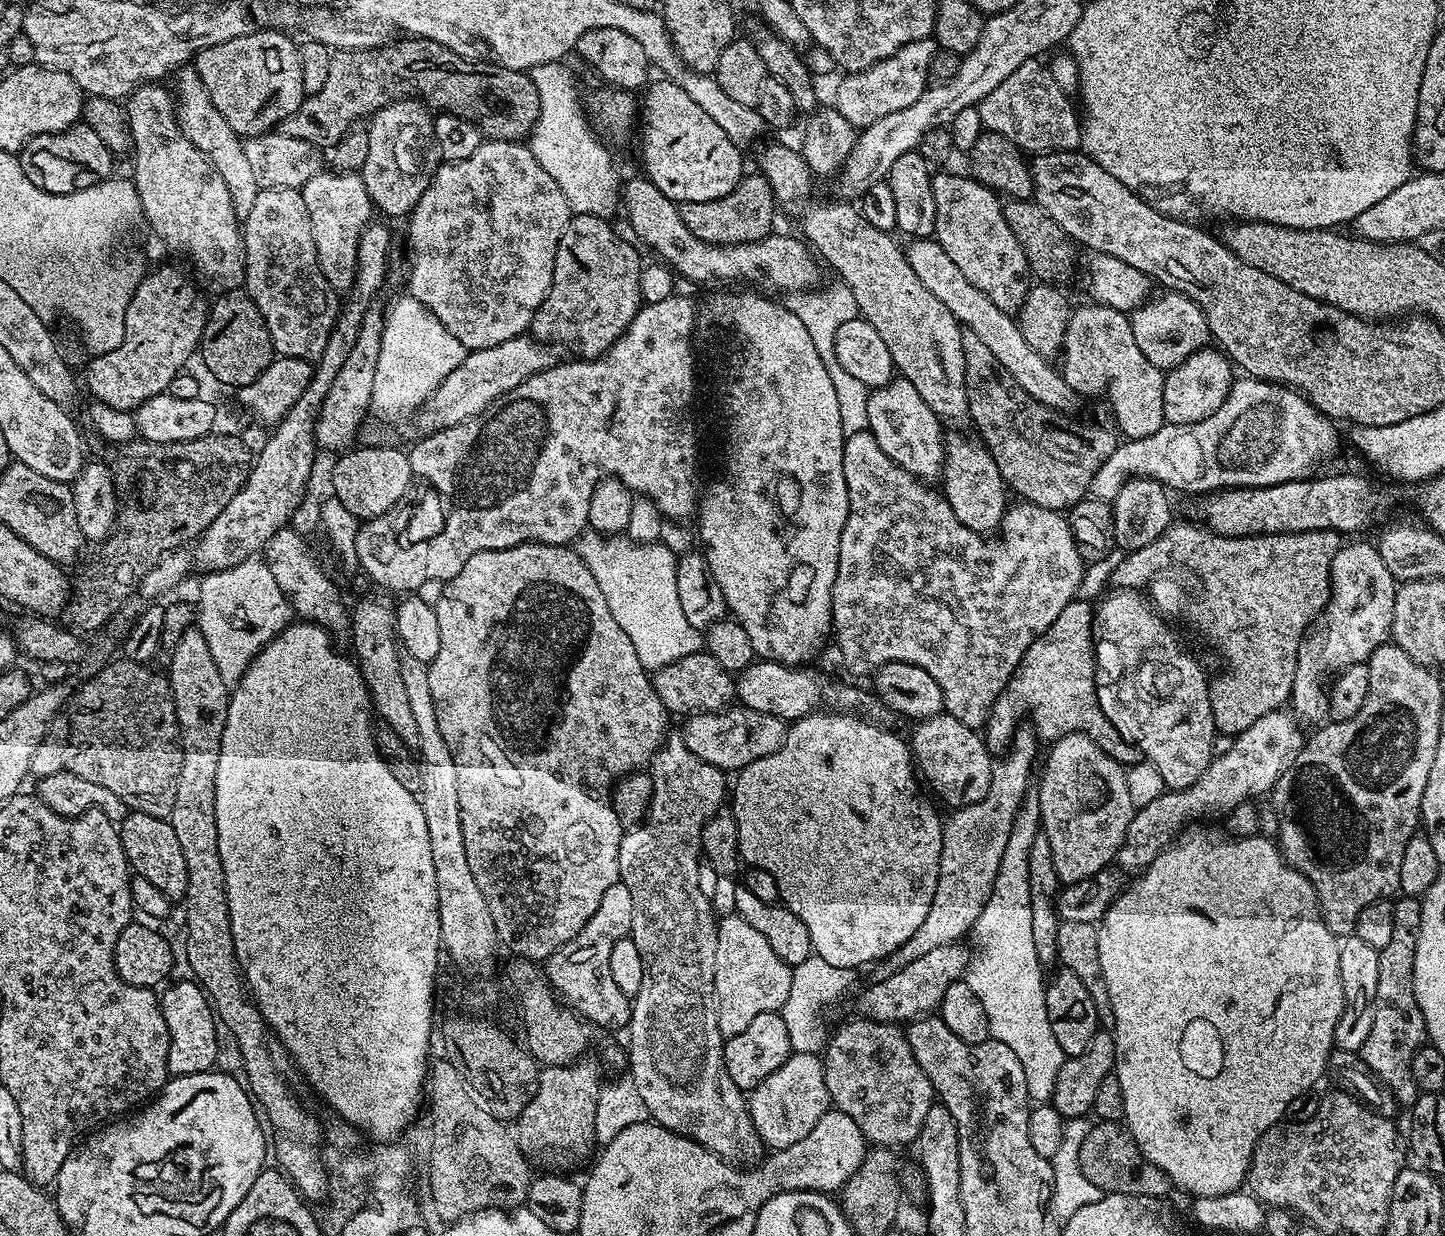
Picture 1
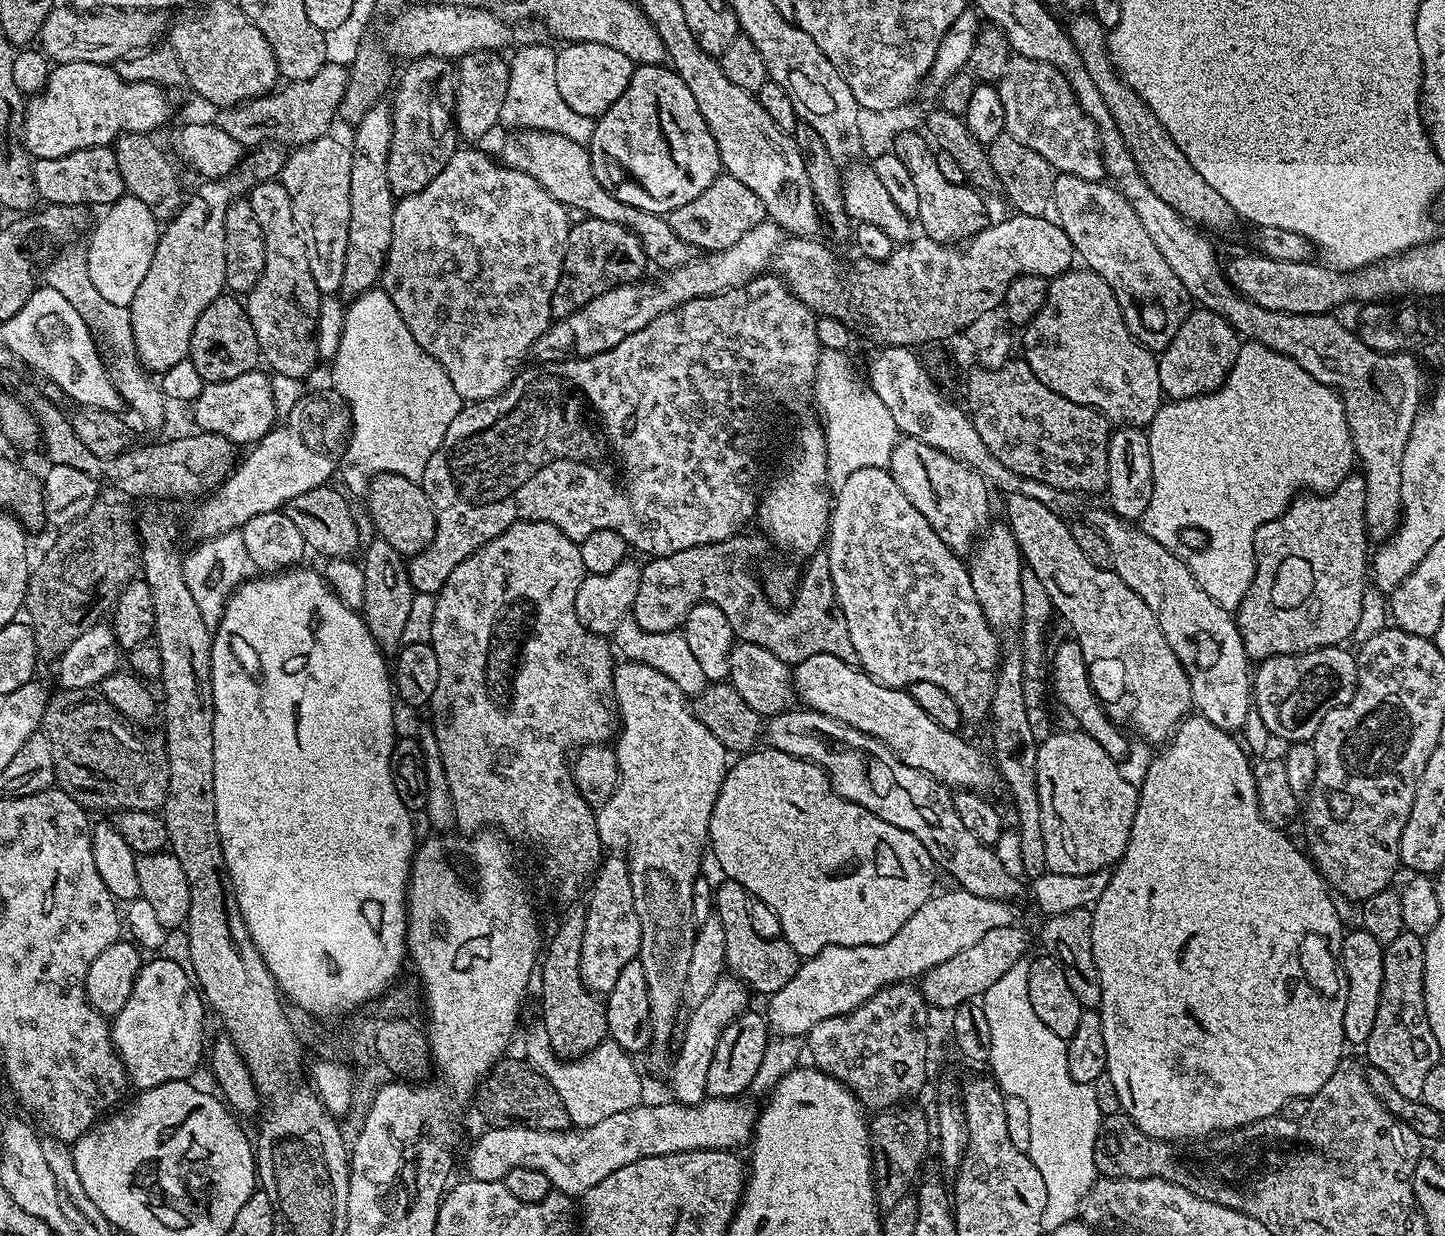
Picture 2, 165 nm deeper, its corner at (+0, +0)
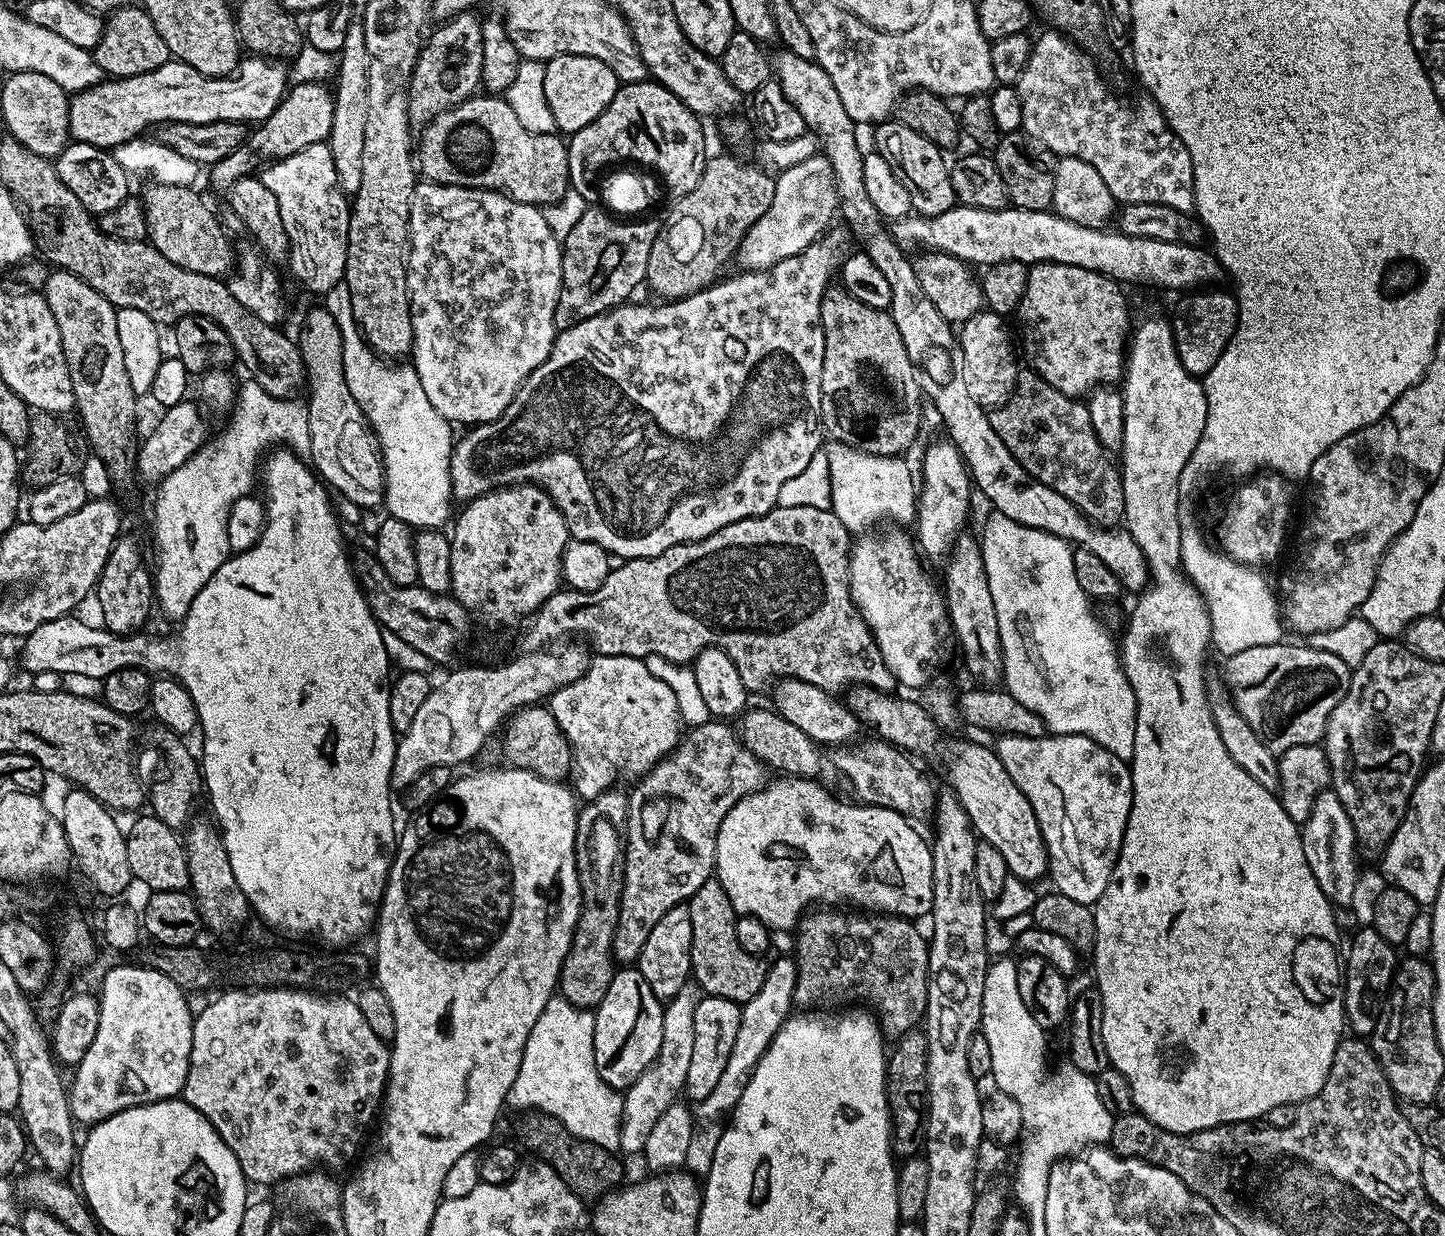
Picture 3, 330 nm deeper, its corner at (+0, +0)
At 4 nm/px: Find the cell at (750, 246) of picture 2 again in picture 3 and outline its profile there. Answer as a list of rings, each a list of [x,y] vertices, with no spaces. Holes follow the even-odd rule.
[[[823,154],[806,158],[806,162],[798,162],[798,166],[790,166],[779,173],[775,181],[774,202],[770,202],[770,210],[766,210],[766,214],[750,226],[734,257],[735,263],[740,263],[739,267],[745,272],[760,272],[782,262],[782,258],[802,254],[806,246],[828,231],[833,223],[832,215],[835,217],[838,212],[840,195],[836,189],[834,170]]]

